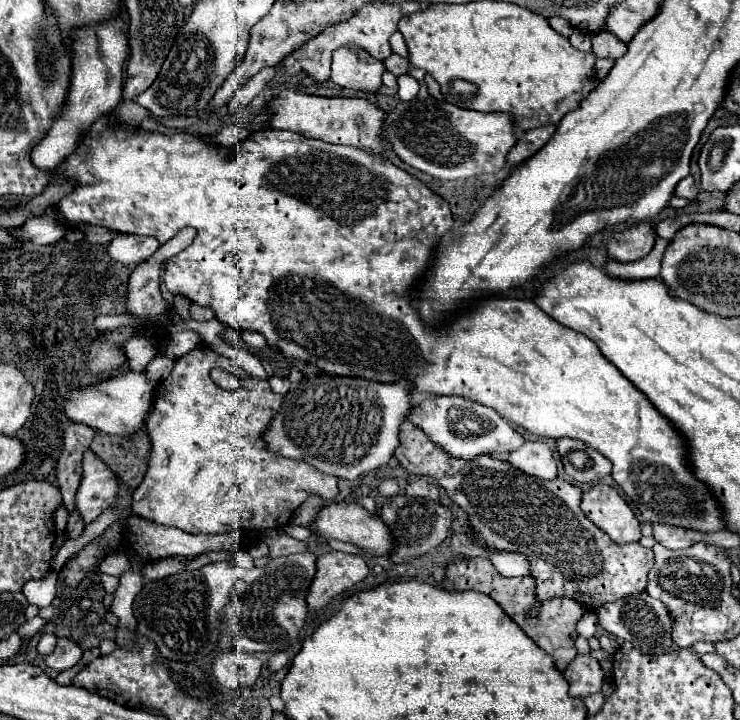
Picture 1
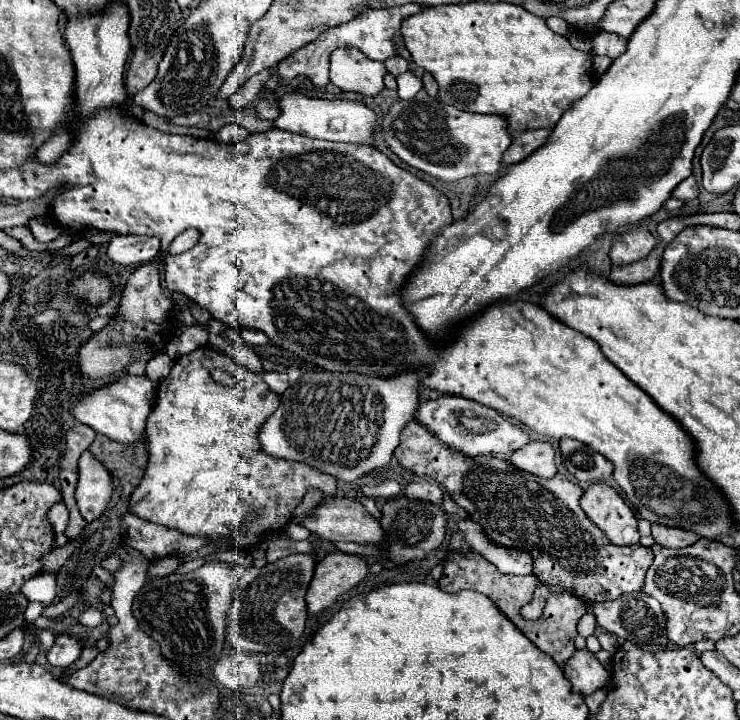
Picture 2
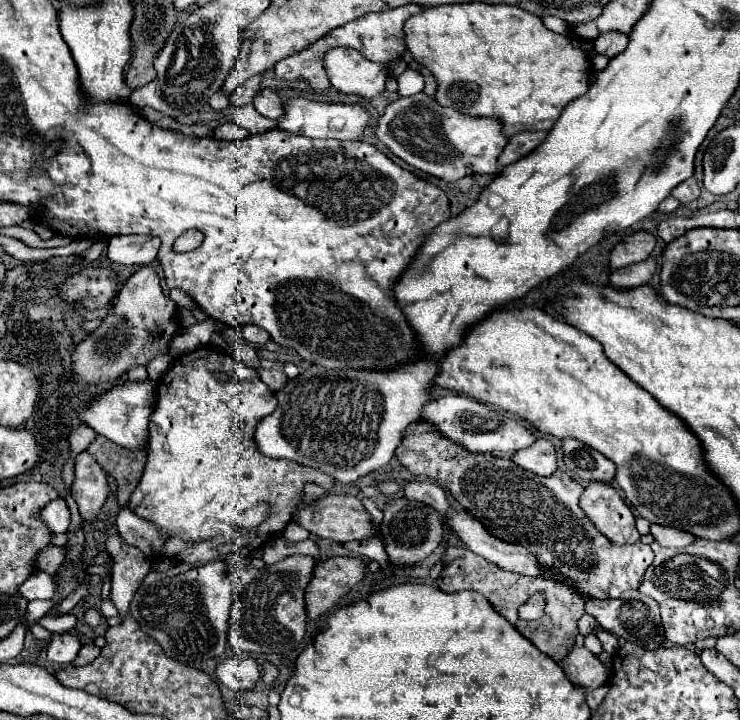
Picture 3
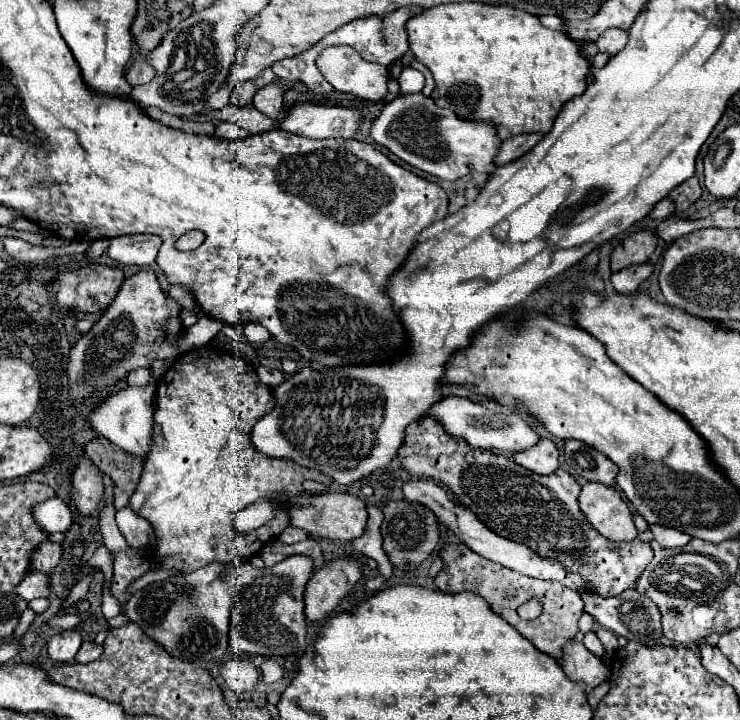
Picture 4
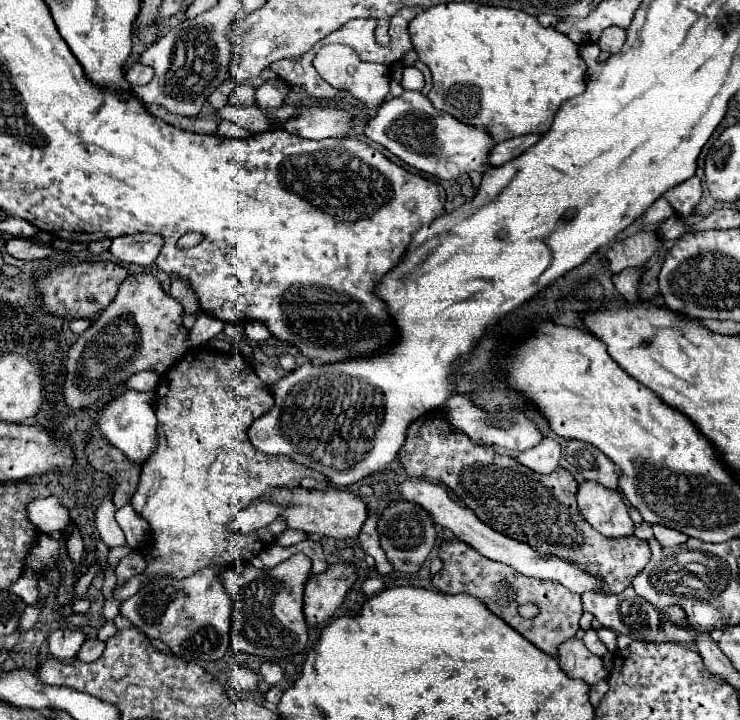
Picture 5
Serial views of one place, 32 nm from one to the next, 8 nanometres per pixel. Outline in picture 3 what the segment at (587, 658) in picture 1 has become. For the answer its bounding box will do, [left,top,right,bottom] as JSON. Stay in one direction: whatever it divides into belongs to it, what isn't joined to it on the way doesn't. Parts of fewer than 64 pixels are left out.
[560,644,610,690]

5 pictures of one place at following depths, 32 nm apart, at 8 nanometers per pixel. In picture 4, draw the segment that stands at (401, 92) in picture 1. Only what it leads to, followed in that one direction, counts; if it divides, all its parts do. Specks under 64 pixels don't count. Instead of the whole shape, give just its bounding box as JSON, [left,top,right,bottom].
[400,68,424,94]

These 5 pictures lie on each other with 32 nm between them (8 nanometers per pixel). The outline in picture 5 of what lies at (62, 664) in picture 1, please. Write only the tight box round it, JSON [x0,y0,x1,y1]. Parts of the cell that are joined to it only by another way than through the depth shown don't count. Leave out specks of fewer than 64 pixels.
[48,628,86,660]

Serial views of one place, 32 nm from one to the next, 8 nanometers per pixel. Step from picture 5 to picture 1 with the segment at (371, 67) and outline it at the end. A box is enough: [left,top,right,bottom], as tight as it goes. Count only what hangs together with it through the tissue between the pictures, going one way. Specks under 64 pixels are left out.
[330,46,386,94]

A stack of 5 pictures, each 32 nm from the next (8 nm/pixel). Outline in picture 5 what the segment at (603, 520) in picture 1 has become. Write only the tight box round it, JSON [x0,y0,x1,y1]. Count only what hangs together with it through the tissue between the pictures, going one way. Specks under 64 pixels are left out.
[578,482,632,536]

